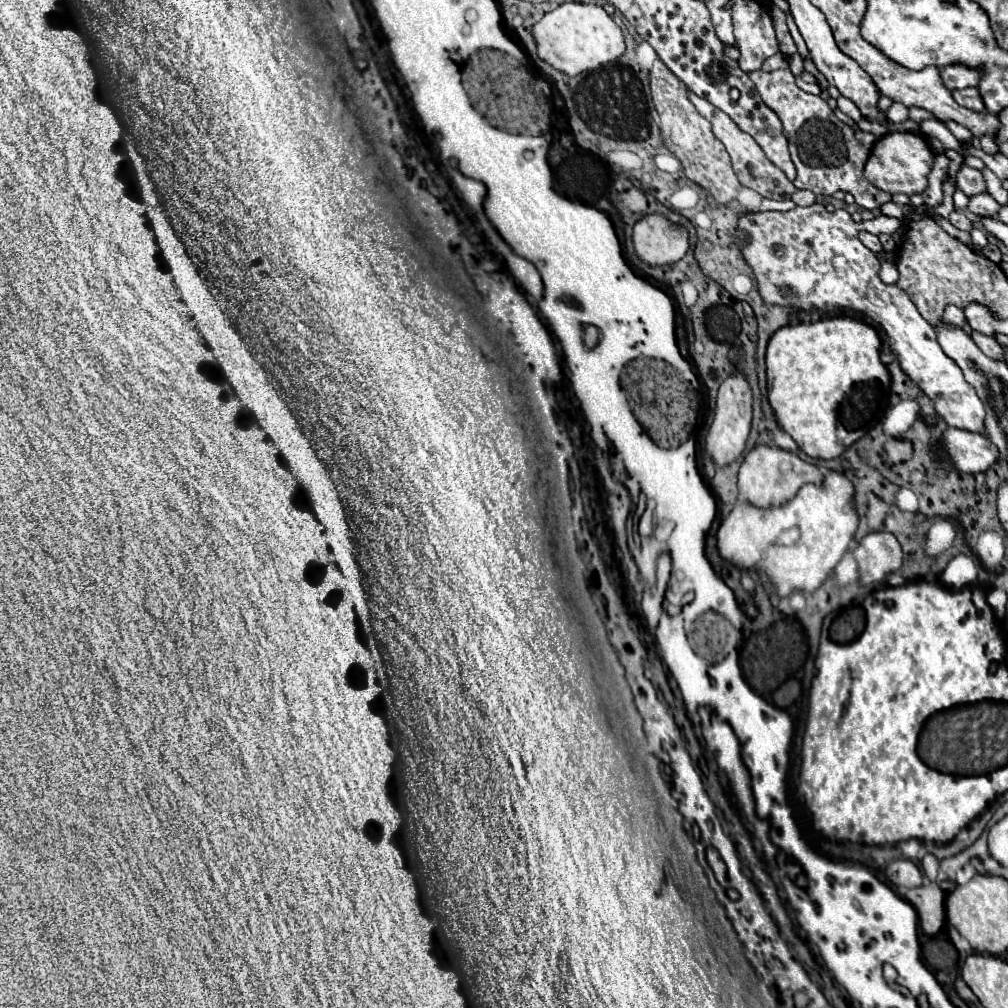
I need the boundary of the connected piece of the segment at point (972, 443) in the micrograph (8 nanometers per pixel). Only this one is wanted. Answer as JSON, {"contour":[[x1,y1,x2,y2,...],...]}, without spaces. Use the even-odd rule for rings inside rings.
{"contour":[[948,428,944,432,944,448,954,466,968,474,986,472,1000,458,998,448,986,436,958,428]]}

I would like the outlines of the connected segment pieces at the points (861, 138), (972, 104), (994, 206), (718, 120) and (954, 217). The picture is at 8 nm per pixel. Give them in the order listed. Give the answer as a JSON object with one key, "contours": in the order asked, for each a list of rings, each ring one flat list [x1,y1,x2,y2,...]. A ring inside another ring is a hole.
{"contours":[[[856,128,854,130,856,132,856,138,858,138,858,142,860,144,864,144,868,150,882,138,882,136,876,136,876,134,872,134,872,132,864,132,864,130,860,130,860,128]],[[962,88,962,90,954,90,952,96,954,96,954,100,956,100,960,106,964,106,964,108,970,108,970,110,976,110,976,112,986,112,978,88]],[[984,192,984,194,976,194,976,196,970,198,968,210,978,214,978,216,992,216,992,218,996,218,996,214,1000,210,1000,204,988,192]],[[690,92,690,100,692,100,692,104,698,108,698,112,706,118,706,120,710,120,712,122,712,132,714,132,714,136,726,146,726,150,728,150,728,154,730,154,730,158,732,158,732,168,734,168,734,172,736,172,736,176,738,176,738,180,740,180,740,184,742,186,746,186,746,188,752,188,754,192,758,192,760,196,764,196,764,198,772,198,772,200,788,200,796,190,794,190,794,184,786,178,786,174,780,170,780,168,776,168,768,158,766,158,766,154,762,152,762,148,748,136,748,134,744,134,724,112,720,112,718,108,714,108,712,104,708,104,704,98,698,98,696,94,692,94]],[[952,212,950,216,948,216,948,220,956,226,956,228,960,228,960,230,966,230,966,232,970,232,974,226,972,226,972,222,966,218,966,214,962,214,962,212]]]}

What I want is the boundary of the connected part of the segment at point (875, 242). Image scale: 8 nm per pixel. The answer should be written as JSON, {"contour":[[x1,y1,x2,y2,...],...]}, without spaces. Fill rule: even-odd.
{"contour":[[860,232,860,242,862,242,870,252,874,252,874,254,884,252,878,236,874,236,874,234,870,234,870,232]]}

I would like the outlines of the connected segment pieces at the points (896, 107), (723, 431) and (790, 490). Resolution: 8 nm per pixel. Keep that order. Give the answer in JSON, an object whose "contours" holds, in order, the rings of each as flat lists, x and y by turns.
{"contours":[[[892,104,888,110,888,122,904,122,908,118,908,108,904,104]],[[732,374,722,382,718,390,716,416,706,436,706,450,718,466,734,462,744,452,750,434,750,424,752,424,752,388,744,374]],[[756,444,756,448,744,456,744,462,738,472,739,497,742,497,742,504,748,502,758,508,780,506,792,500,800,490,800,486,808,482,822,484,822,472,816,466,800,460,792,452,786,452,782,448,772,448,766,444]]]}

